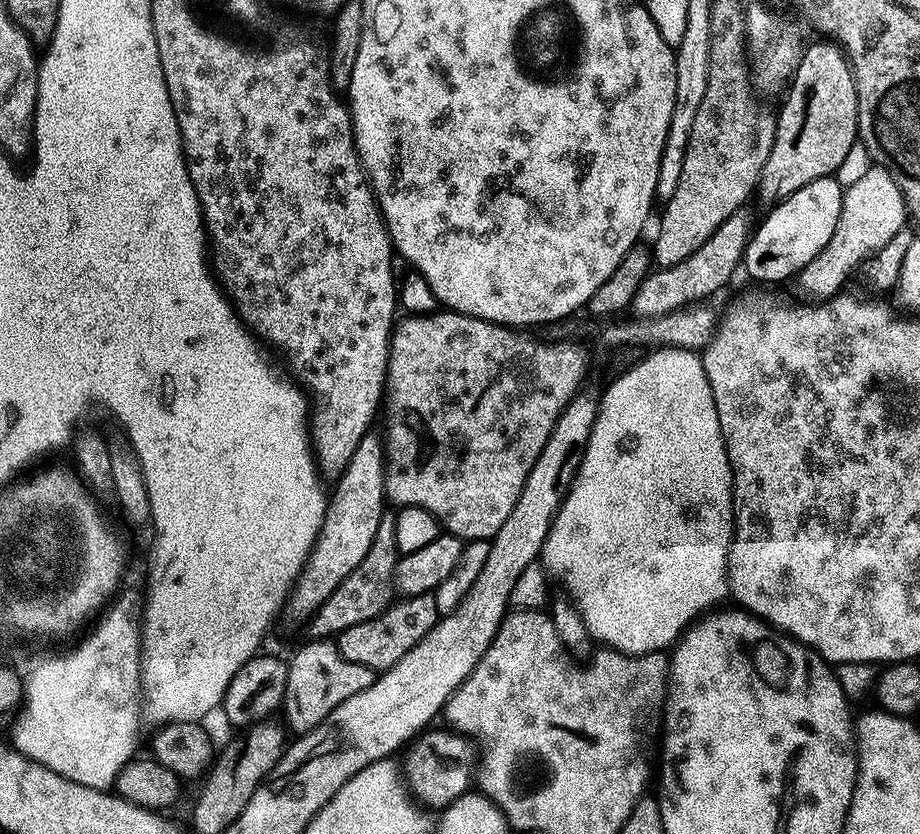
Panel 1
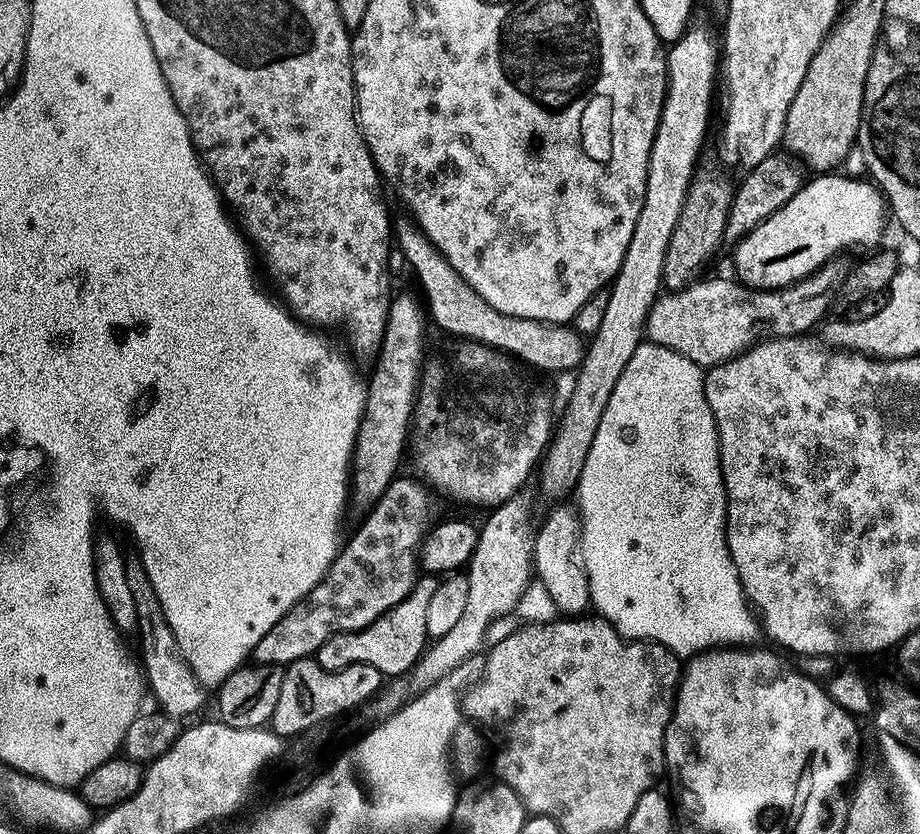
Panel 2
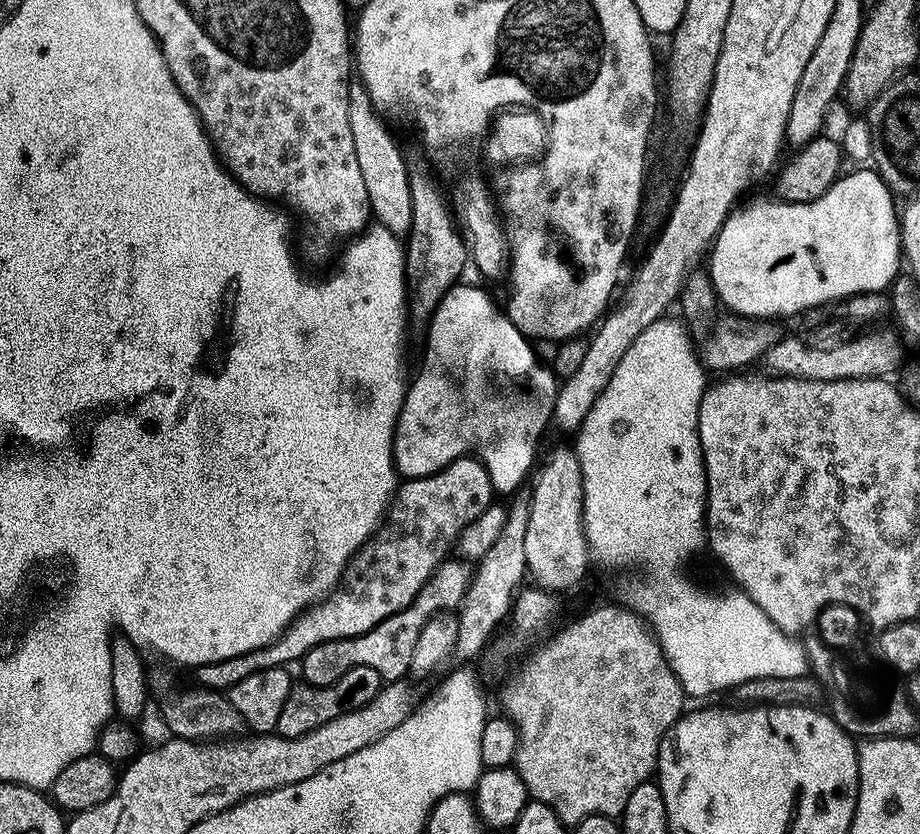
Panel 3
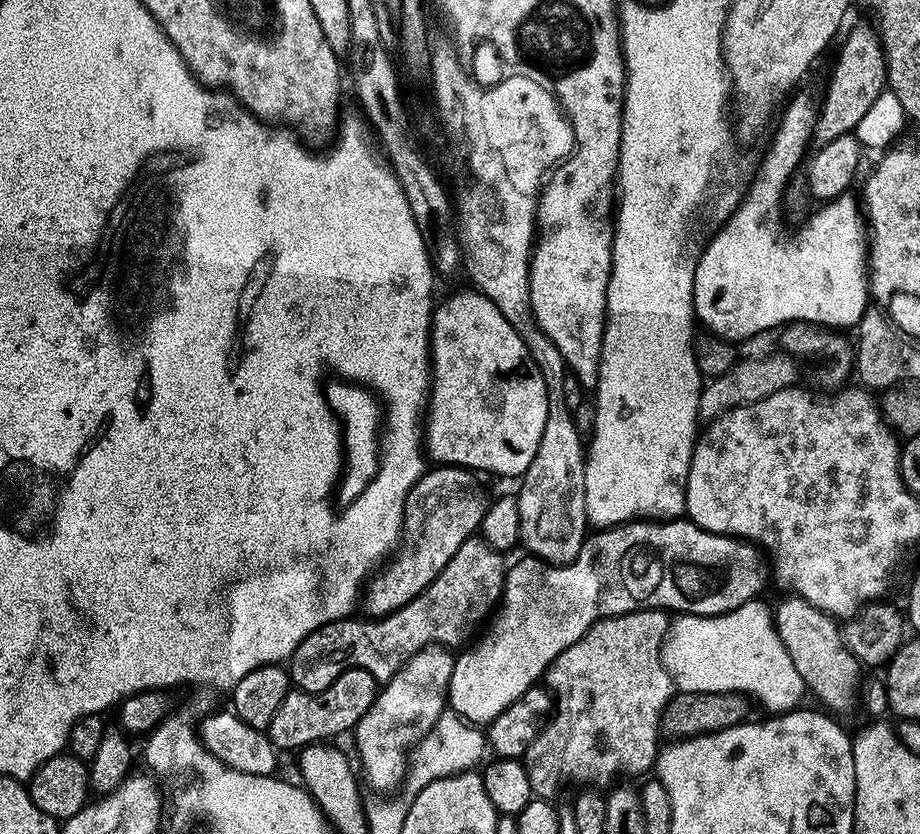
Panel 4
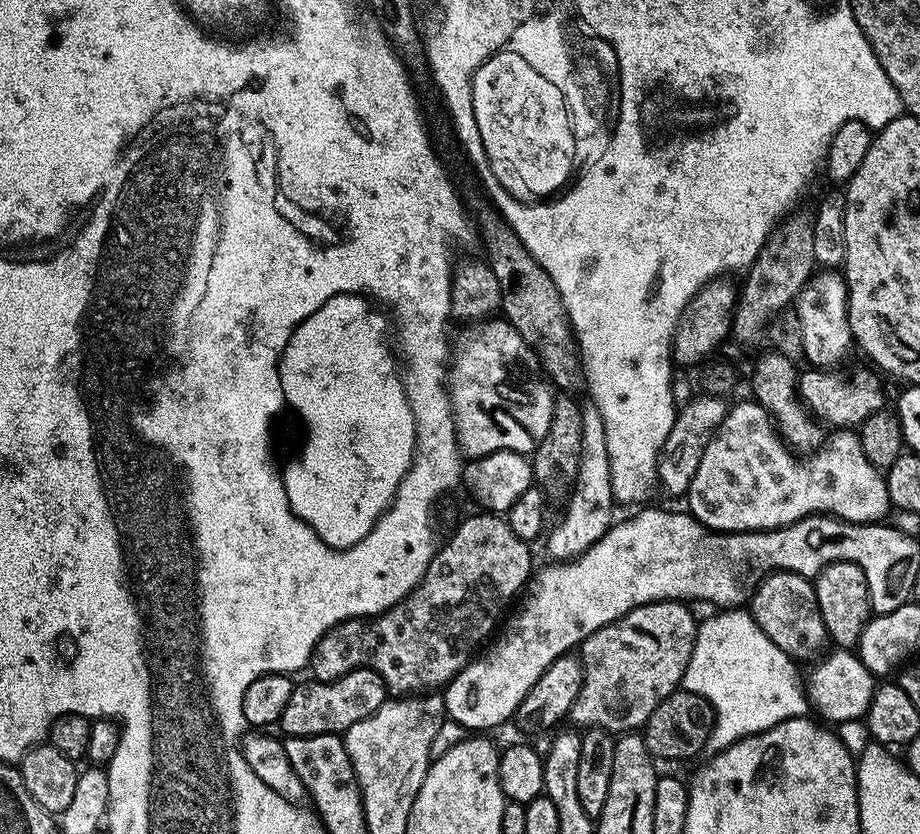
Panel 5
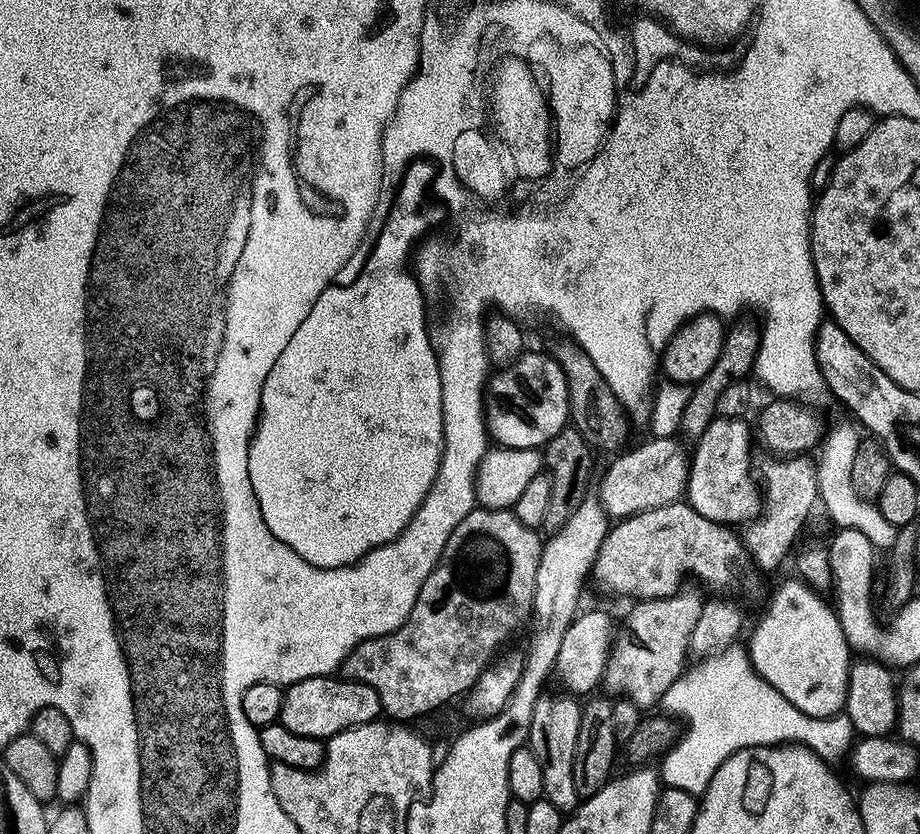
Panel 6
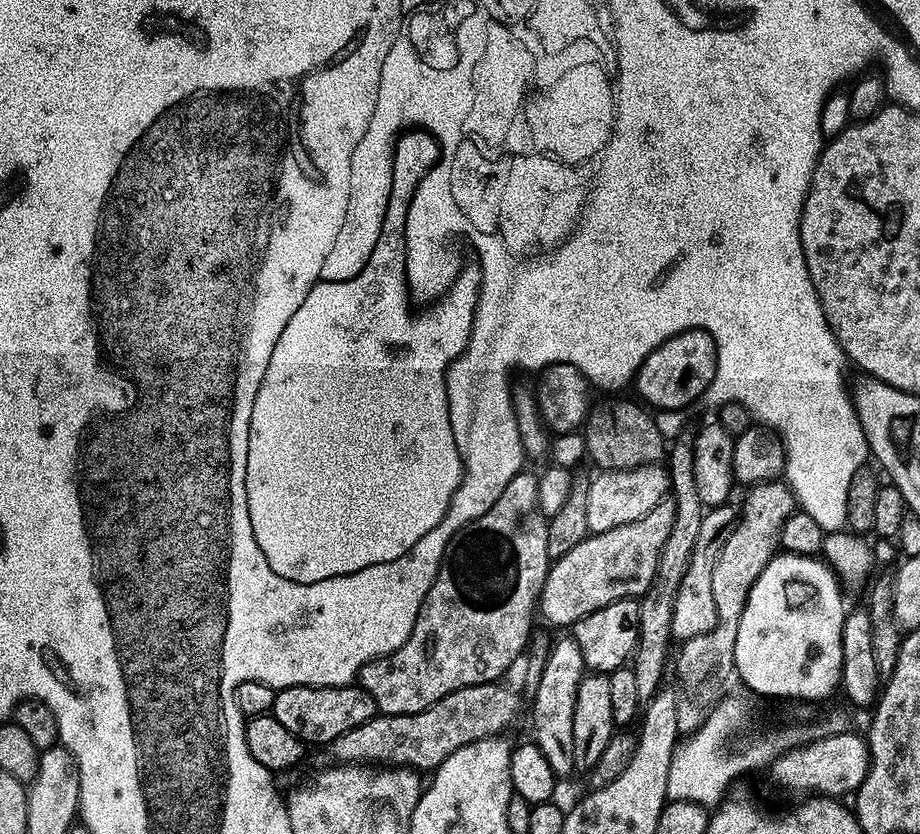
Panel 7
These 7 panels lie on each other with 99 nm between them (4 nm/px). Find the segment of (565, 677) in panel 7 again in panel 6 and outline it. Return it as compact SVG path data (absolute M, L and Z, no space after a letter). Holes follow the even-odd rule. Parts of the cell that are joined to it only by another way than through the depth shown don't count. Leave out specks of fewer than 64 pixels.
M566 694L542 696L535 704L531 719L529 747L539 760L543 774L543 797L560 812L570 814L579 807L580 797L574 787L574 754L577 750L578 725L581 721L581 703Z

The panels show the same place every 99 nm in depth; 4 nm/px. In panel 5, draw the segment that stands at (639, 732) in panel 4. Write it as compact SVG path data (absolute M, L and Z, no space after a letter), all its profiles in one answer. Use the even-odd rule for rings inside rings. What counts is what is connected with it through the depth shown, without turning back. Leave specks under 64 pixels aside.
M659 600L656 604L647 604L641 608L630 610L622 619L614 620L611 624L602 626L598 630L594 630L594 634L587 636L587 638L578 646L578 659L580 666L583 669L583 676L580 682L578 696L572 706L570 720L573 720L576 724L581 724L581 726L584 727L584 730L607 730L612 734L623 734L633 730L643 729L644 725L648 723L650 716L654 714L654 710L657 706L659 706L671 692L677 691L678 685L684 679L684 665L688 662L690 645L694 639L694 620L692 624L692 612L688 608L691 607L684 602Z

